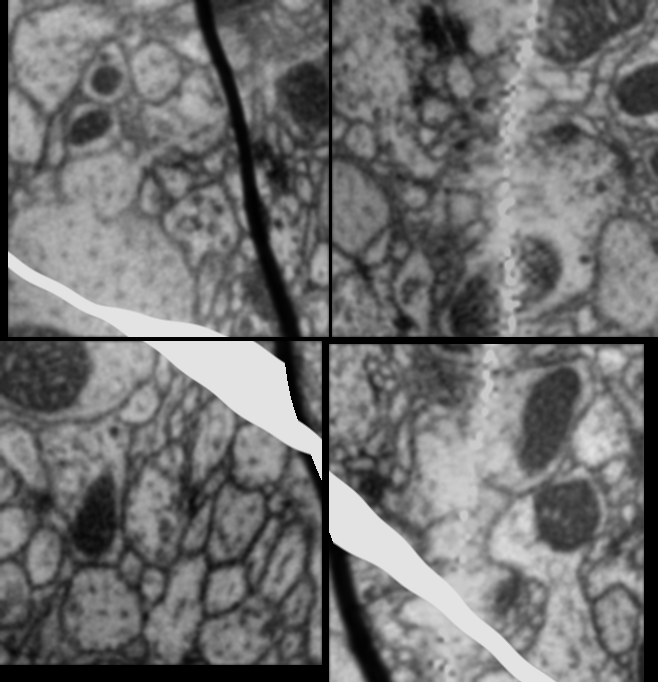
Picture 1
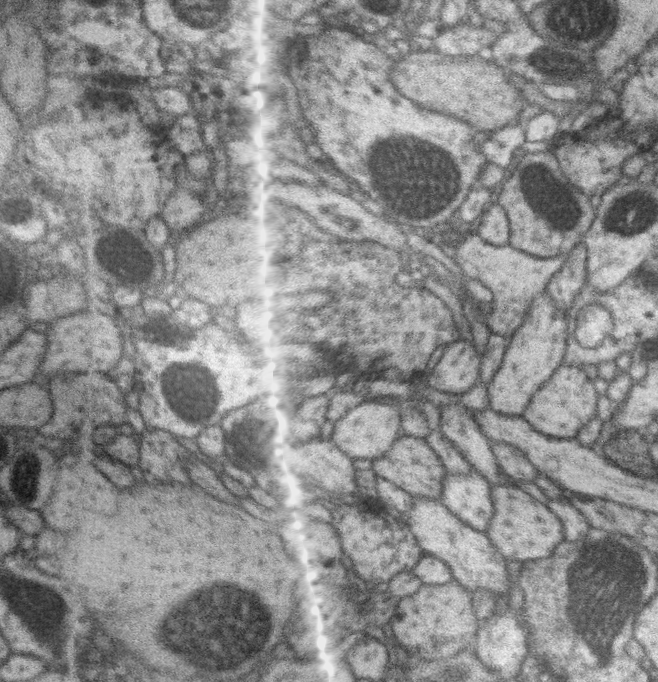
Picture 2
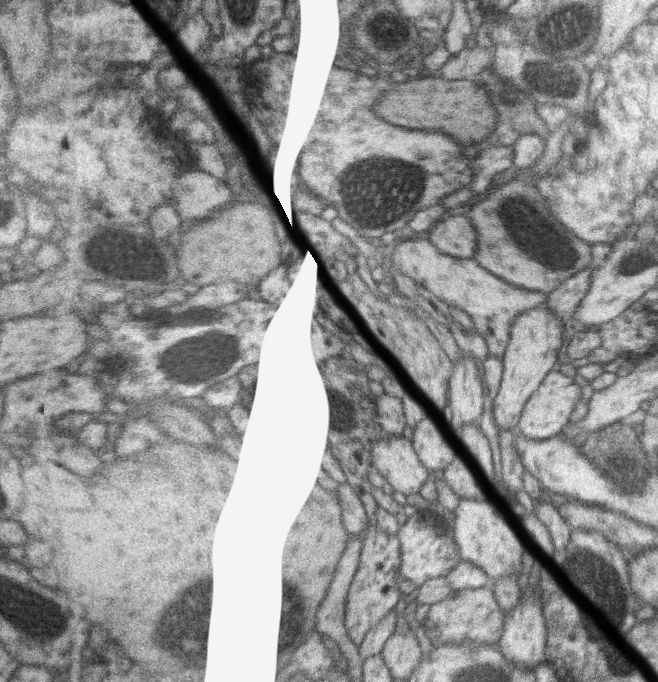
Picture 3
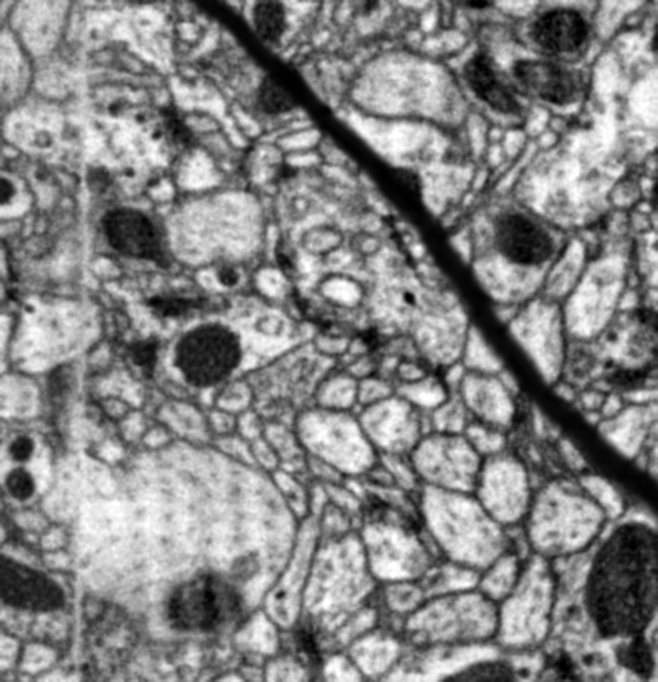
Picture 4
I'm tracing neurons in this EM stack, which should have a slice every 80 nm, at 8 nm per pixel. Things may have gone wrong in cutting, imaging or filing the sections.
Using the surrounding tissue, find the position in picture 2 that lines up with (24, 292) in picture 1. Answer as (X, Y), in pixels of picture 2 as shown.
(129, 602)

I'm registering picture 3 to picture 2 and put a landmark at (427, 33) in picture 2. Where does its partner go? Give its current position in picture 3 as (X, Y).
(432, 65)

